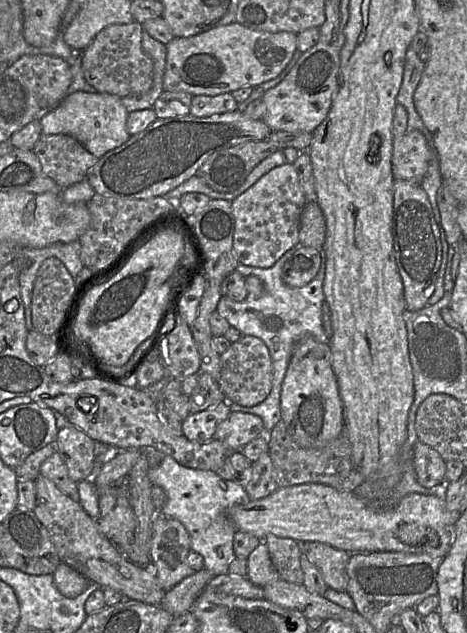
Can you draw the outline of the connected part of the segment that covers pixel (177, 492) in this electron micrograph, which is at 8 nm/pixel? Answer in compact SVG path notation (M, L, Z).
M165 455L156 468L149 469L148 478L152 485L161 487L166 493L166 502L158 513L181 522L190 536L191 550L203 557L204 568L213 576L228 574L229 565L236 558L233 550L236 528L229 517L229 509L251 501L244 485L235 480L223 480L213 471L184 467L170 455Z

